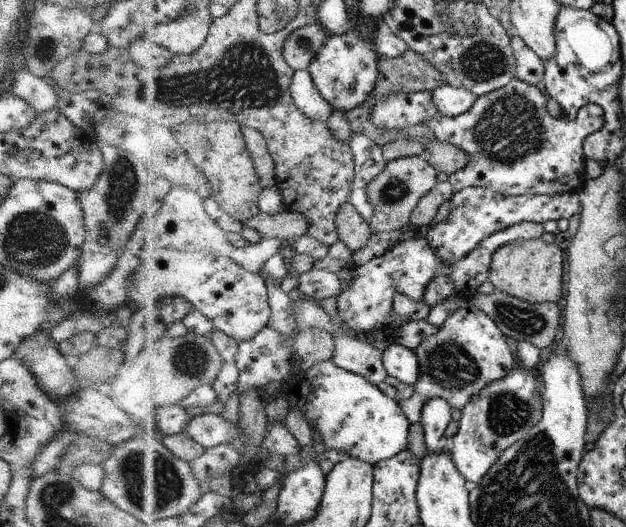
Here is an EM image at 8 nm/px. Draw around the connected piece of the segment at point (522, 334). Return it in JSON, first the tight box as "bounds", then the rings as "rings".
{"bounds":[468,290,562,351],"rings":[[[495,290],[492,294],[486,295],[475,292],[469,297],[468,302],[475,305],[477,309],[482,309],[515,343],[519,341],[531,342],[537,349],[541,351],[549,348],[557,335],[557,327],[559,327],[559,319],[561,319],[562,303],[543,302],[529,303],[505,292]]]}

